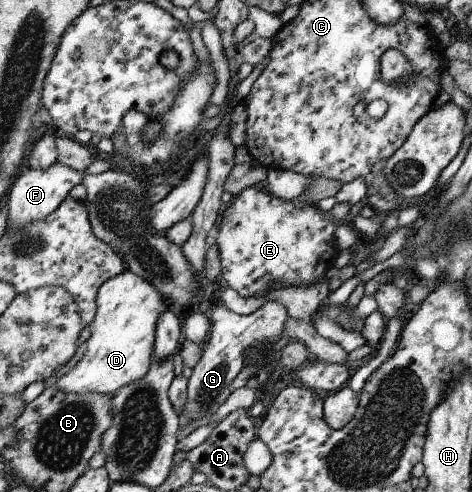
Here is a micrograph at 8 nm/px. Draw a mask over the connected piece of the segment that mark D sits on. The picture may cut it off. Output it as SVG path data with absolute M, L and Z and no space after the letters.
M124 269L113 278L107 279L98 288L96 305L97 312L83 339L88 342L86 355L79 363L66 366L51 382L61 392L67 394L96 392L114 395L120 388L142 379L151 366L159 317L170 307L155 285L128 269Z

